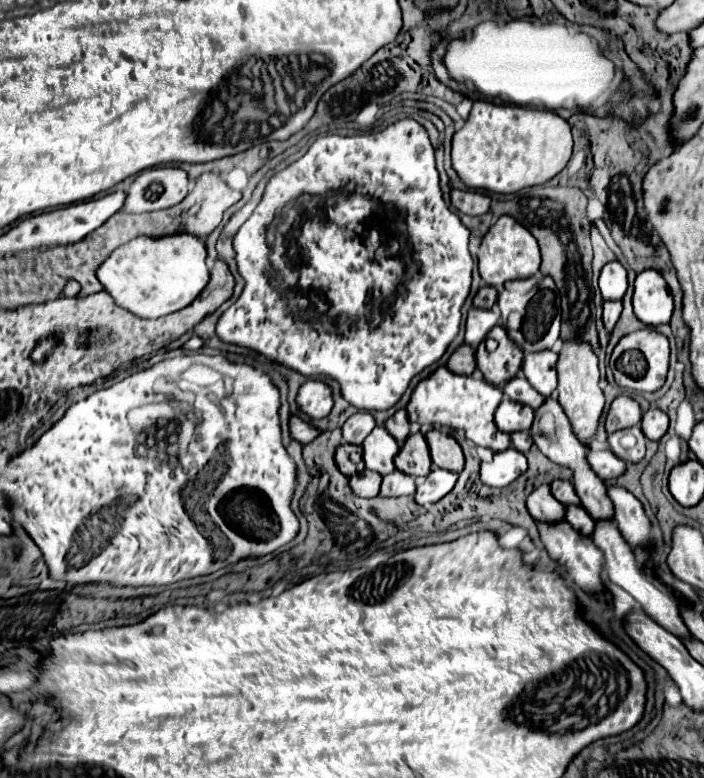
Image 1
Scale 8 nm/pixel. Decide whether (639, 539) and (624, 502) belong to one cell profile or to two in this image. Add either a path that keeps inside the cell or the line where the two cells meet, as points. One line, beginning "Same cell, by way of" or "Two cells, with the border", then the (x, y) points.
Same cell, by way of (632, 520)

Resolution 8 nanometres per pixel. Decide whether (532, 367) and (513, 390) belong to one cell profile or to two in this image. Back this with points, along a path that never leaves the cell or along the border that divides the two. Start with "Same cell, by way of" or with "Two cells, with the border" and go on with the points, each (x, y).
Two cells, with the border (520, 373), (524, 374), (524, 377), (528, 379), (530, 385), (538, 393), (547, 398)

